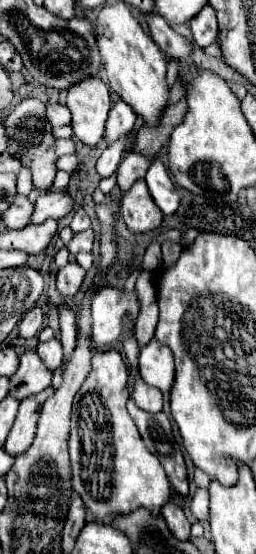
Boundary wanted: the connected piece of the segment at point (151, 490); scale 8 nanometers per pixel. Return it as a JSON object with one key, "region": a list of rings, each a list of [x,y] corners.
{"region":[[[117,350],[97,352],[93,356],[93,370],[89,372],[85,384],[75,396],[71,414],[71,436],[69,436],[69,456],[73,468],[73,488],[83,498],[87,510],[103,522],[115,516],[129,514],[137,508],[147,508],[151,514],[161,514],[161,508],[171,500],[171,484],[161,466],[161,462],[149,452],[141,434],[127,412],[127,366]]]}

